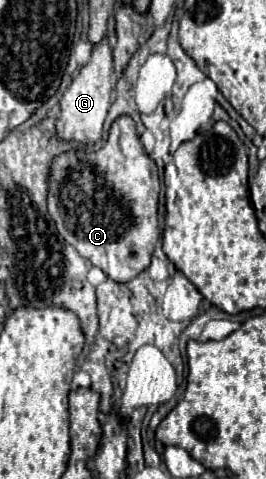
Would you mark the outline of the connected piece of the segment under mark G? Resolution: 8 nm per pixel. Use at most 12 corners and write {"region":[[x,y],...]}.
{"region":[[110,38],[66,88],[62,140],[94,144],[114,88]]}

